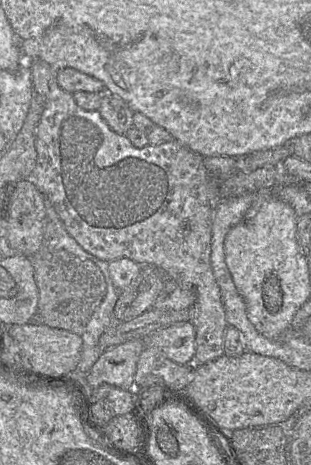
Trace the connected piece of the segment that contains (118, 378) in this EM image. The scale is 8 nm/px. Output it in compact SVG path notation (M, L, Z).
M142 339L129 340L101 353L86 375L86 389L109 384L134 391L137 362L144 350Z

